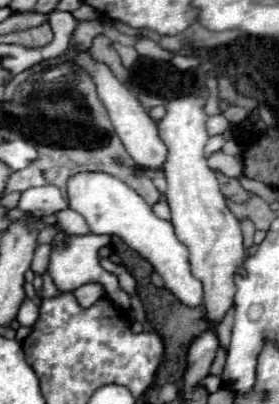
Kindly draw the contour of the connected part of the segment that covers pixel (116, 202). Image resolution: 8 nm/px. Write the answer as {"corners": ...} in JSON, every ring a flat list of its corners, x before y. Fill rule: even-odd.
{"corners":[[101,171,75,173,67,179,67,199,69,207,85,217,89,229,95,235,117,235,139,255,149,259,155,271,163,277,165,287,173,291,173,295,181,303,189,307,197,307,203,303,203,285,193,277,189,267,189,251,177,239,173,225,169,221,159,219,151,211,151,205,141,201,141,197,121,179]]}

